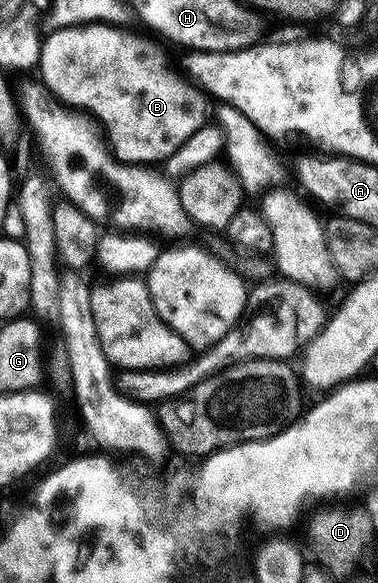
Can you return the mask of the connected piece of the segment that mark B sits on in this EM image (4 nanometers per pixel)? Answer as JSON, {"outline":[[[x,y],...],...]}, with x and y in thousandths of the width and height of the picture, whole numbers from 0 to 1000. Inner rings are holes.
{"outline":[[[206,41],[190,48],[124,55],[103,86],[98,123],[106,123],[108,141],[151,172],[238,196],[259,208],[312,274],[331,281],[410,285],[418,274],[421,280],[439,278],[495,238],[550,211],[553,172],[524,144],[497,136],[471,115],[463,118],[452,111],[439,86],[429,82],[434,77],[418,67],[336,51],[299,41]]]}

